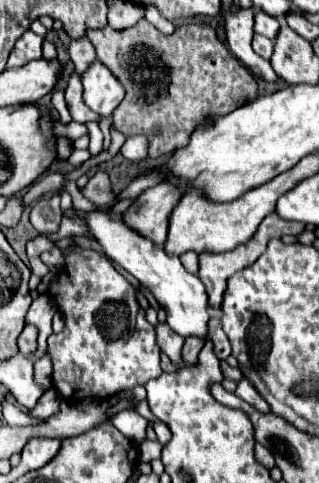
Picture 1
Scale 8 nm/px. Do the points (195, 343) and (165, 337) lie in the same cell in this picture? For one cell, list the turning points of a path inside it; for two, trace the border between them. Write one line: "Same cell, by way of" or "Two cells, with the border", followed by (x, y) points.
Two cells, with the border (184, 337), (184, 346), (181, 350), (181, 358), (187, 366)

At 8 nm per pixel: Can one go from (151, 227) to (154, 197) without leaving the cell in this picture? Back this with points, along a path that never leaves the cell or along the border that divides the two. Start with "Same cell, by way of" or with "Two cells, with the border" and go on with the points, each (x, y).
Same cell, by way of (151, 212)

